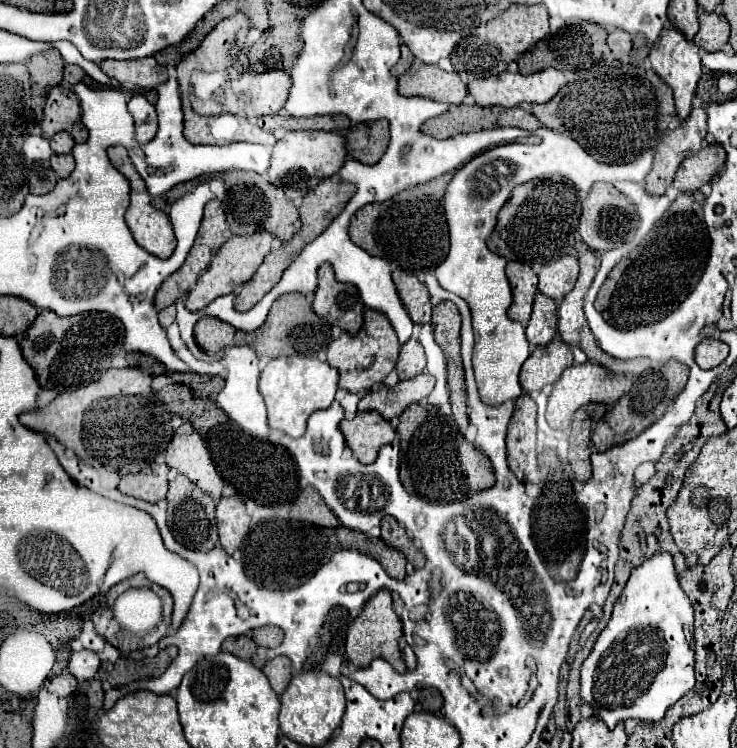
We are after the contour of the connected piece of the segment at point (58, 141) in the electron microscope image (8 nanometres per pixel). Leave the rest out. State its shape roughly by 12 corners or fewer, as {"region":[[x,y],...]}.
{"region":[[65,131],[51,137],[53,153],[71,153],[73,137]]}

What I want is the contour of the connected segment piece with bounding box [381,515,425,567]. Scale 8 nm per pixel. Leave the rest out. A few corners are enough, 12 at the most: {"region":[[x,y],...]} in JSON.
{"region":[[395,517],[381,519],[381,539],[399,549],[413,567],[425,565]]}

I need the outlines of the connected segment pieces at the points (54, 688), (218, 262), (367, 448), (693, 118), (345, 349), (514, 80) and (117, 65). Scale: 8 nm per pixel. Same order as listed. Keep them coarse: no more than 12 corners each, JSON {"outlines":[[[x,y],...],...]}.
{"outlines":[[[69,671],[51,677],[47,691],[59,697],[71,695],[77,687]],[[269,231],[231,235],[187,293],[203,309],[249,281],[271,251]],[[377,413],[341,421],[347,445],[361,463],[395,439]],[[693,105],[689,119],[667,133],[645,179],[663,195],[679,163],[701,149],[707,113]],[[375,309],[357,335],[327,349],[339,387],[381,385],[399,357],[397,333]],[[559,69],[473,79],[483,107],[547,103],[565,77]],[[153,57],[115,61],[101,69],[123,83],[143,89],[167,81],[167,69]]]}

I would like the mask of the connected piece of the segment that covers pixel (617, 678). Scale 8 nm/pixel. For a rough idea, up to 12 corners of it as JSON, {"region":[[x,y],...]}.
{"region":[[673,559],[631,571],[581,667],[609,729],[695,687]]}

